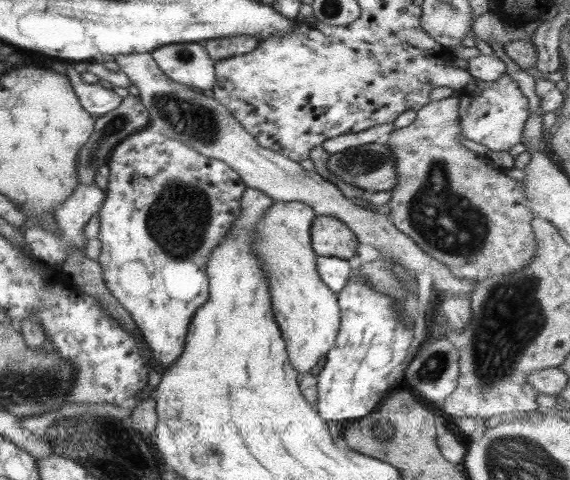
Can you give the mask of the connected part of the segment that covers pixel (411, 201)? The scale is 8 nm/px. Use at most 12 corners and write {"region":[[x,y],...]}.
{"region":[[458,97],[385,144],[392,225],[457,278],[536,255],[522,181],[460,144]]}

